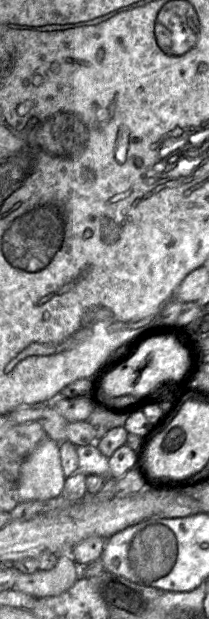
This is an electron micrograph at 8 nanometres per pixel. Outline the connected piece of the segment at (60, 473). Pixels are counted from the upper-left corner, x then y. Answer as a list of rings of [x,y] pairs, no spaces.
[[[48,438],[27,457],[20,469],[20,502],[46,502],[61,495],[66,477],[61,464],[59,443]]]

